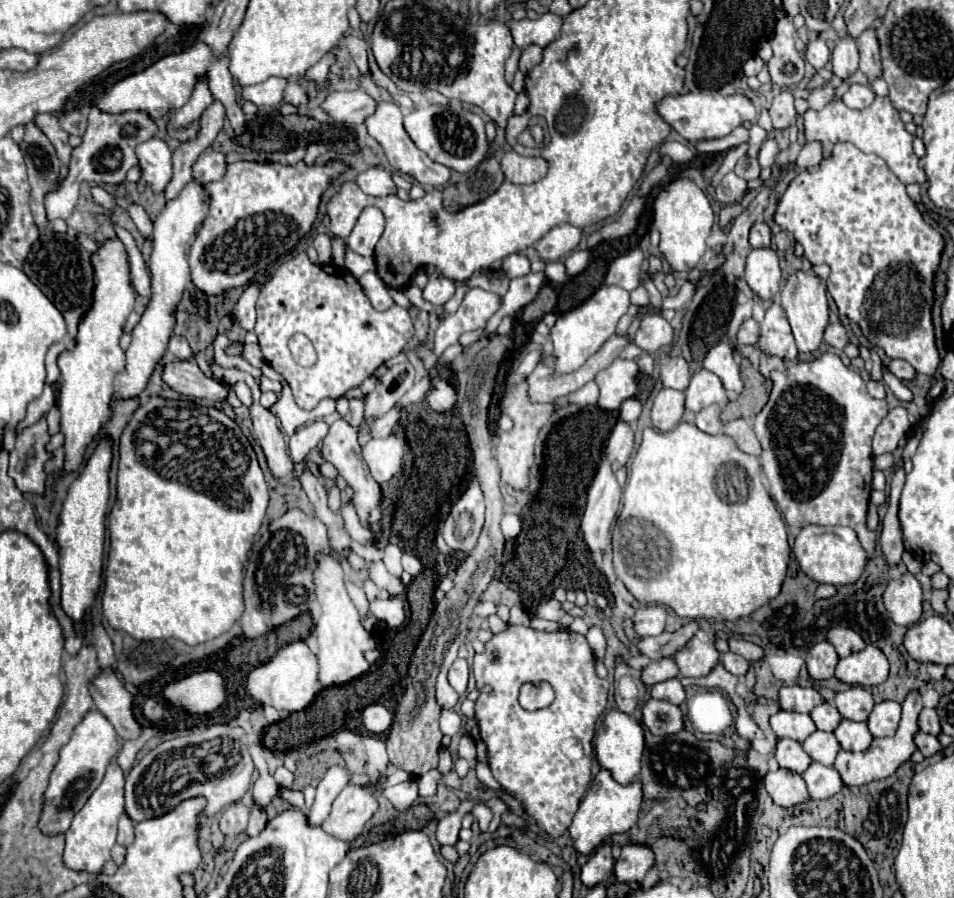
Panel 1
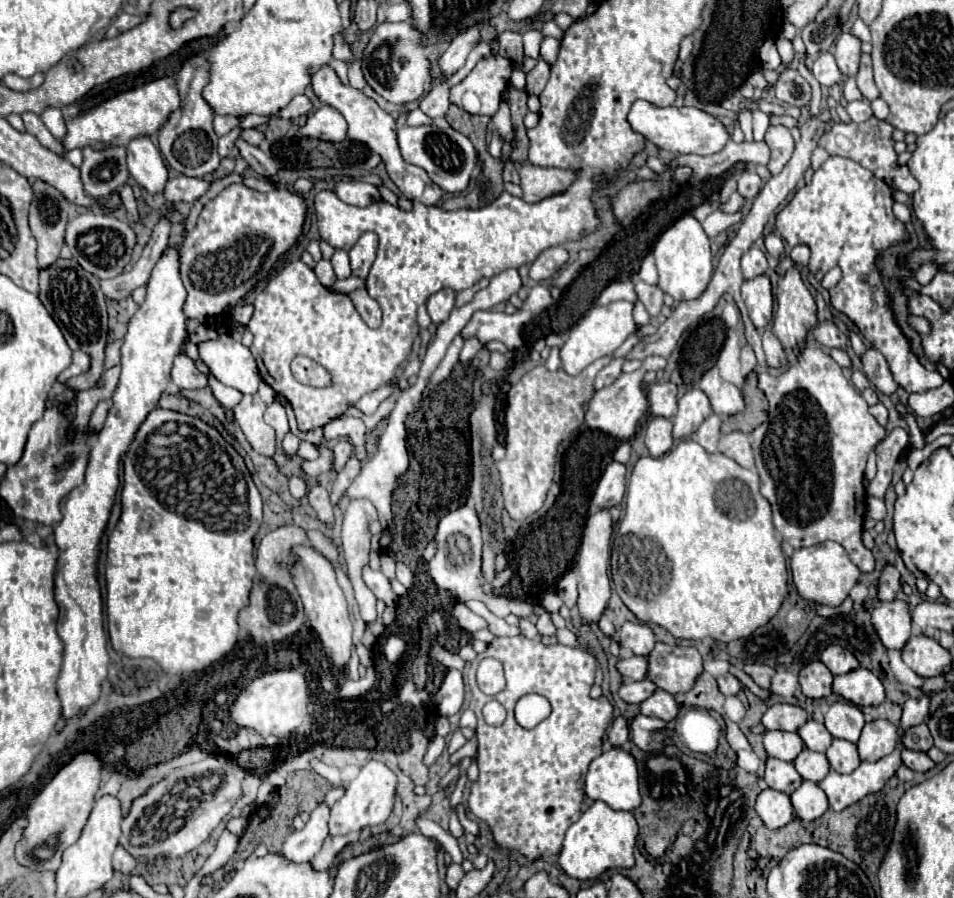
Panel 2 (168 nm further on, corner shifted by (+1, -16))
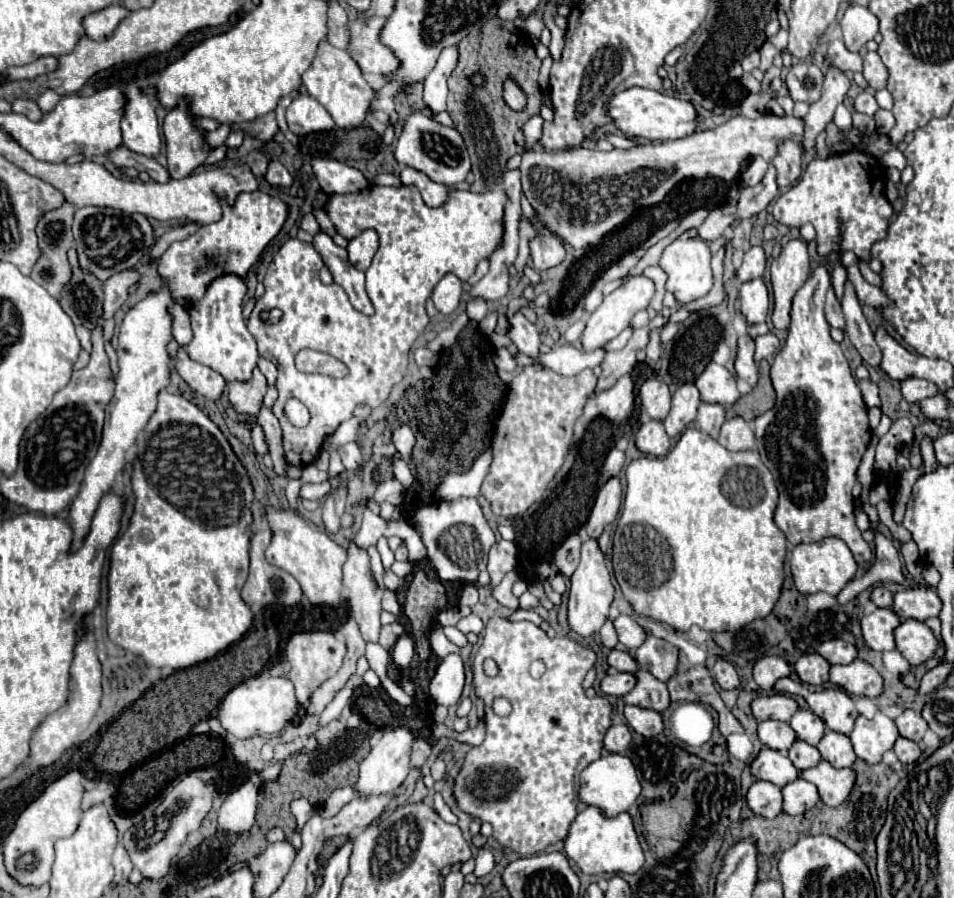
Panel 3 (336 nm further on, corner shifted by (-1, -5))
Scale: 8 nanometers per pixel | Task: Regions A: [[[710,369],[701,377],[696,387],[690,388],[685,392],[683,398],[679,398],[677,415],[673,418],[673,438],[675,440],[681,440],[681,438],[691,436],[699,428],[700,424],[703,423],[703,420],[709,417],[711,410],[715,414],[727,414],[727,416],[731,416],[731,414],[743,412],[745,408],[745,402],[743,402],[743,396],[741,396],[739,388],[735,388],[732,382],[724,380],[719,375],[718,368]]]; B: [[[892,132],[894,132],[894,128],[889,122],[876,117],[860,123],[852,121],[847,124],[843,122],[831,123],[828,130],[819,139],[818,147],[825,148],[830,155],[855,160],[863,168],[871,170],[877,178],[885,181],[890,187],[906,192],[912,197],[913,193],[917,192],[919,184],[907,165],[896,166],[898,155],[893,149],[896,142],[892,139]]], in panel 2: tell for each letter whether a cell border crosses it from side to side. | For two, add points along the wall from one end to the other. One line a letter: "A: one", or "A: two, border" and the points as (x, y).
A: two, border (697, 385), (708, 399), (711, 409)
B: one

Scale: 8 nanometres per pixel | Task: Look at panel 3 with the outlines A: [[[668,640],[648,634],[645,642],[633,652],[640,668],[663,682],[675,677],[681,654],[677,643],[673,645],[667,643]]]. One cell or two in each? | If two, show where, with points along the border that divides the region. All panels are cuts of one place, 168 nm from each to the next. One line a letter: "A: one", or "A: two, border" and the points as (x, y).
A: one

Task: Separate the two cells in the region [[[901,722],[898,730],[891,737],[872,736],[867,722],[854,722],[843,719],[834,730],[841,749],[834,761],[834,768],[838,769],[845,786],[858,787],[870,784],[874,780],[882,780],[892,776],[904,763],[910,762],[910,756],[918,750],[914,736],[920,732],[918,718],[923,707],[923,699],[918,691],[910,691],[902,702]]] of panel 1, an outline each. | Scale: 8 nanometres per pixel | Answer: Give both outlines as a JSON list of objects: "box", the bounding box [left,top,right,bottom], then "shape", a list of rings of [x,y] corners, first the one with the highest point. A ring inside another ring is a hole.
[{"box":[833,691,923,787],"shape":[[[910,691],[901,705],[901,722],[894,736],[875,737],[869,748],[861,752],[840,749],[833,765],[834,768],[838,769],[838,773],[840,773],[840,777],[842,777],[845,786],[858,787],[870,784],[874,780],[888,778],[904,763],[910,762],[910,756],[918,750],[914,742],[914,736],[921,731],[918,718],[923,707],[922,696],[918,691]]]},{"box":[833,719,875,752],"shape":[[[843,719],[833,733],[838,739],[841,749],[853,752],[867,750],[875,738],[868,729],[867,722],[854,722],[854,720],[848,719]]]}]

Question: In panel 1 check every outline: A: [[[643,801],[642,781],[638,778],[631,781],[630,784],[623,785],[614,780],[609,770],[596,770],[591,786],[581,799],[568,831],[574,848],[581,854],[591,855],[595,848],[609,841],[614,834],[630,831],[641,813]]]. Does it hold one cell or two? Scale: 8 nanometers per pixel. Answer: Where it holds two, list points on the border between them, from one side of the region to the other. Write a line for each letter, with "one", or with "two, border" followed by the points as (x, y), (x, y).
A: one

